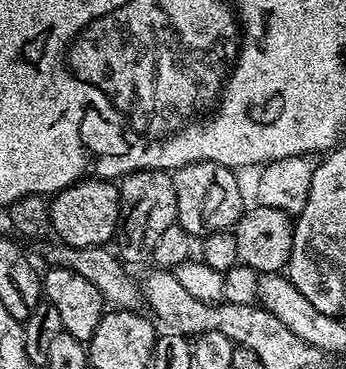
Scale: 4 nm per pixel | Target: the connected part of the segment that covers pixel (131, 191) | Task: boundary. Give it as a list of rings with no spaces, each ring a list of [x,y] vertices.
[[[132,171],[123,176],[118,183],[120,189],[120,231],[124,244],[118,247],[118,254],[125,264],[148,263],[154,253],[154,245],[158,245],[158,236],[176,222],[178,213],[178,197],[174,197],[174,181],[166,171]]]

